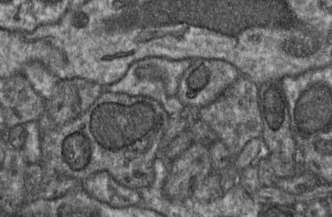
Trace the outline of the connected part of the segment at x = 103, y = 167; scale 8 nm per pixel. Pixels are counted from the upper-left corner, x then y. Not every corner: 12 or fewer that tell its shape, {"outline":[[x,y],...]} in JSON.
{"outline":[[105,89],[42,134],[47,174],[148,187],[169,115]]}

